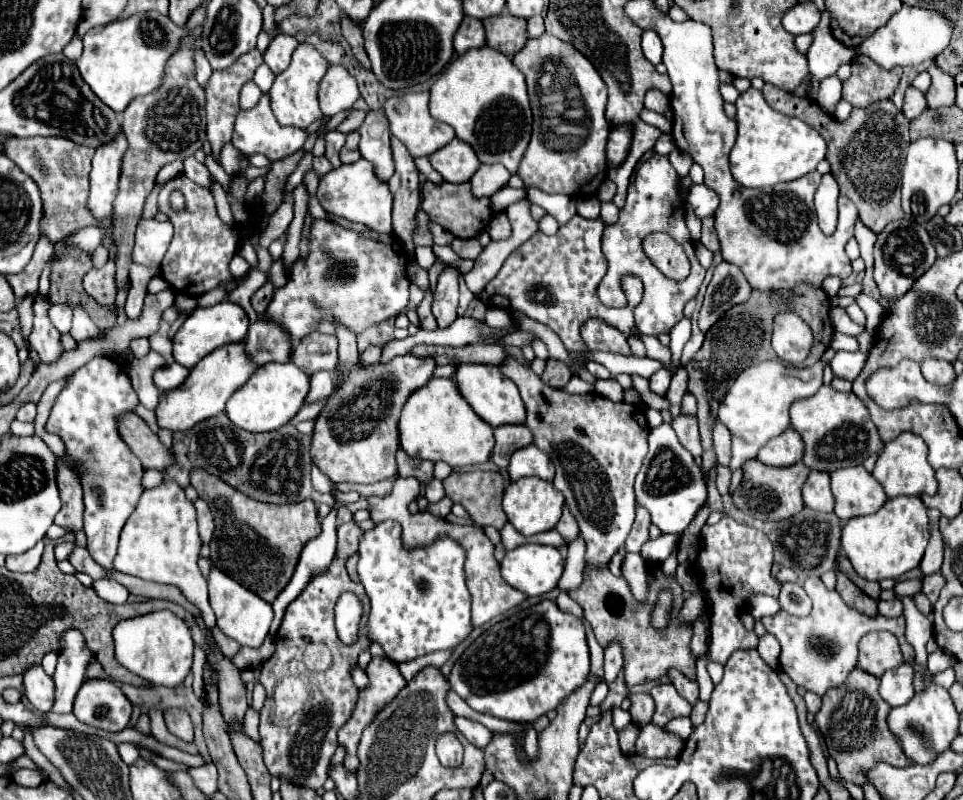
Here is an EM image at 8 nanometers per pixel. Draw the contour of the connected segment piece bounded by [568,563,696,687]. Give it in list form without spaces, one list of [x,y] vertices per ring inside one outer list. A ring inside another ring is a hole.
[[[652,563],[648,567],[648,599],[644,603],[638,603],[634,599],[634,595],[630,591],[630,585],[626,583],[624,577],[614,577],[608,569],[586,571],[584,573],[584,583],[576,591],[570,591],[568,595],[584,609],[584,617],[592,625],[596,641],[600,643],[600,647],[606,647],[612,641],[620,643],[622,653],[624,653],[624,681],[626,681],[626,687],[659,679],[665,676],[669,669],[678,669],[688,679],[696,679],[696,671],[694,671],[696,657],[690,651],[692,625],[680,623],[680,619],[678,619],[680,609],[684,605],[682,587],[678,585],[676,577],[666,577],[662,573],[660,563]],[[664,587],[674,589],[674,597],[676,597],[674,617],[672,617],[670,625],[666,627],[666,631],[656,631],[650,625],[650,611],[654,607],[656,593]]]

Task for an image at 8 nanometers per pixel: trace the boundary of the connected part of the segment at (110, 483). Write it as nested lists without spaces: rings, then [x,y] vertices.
[[[92,359],[84,367],[80,367],[68,385],[58,395],[46,429],[60,435],[68,455],[82,465],[78,467],[82,487],[84,487],[84,531],[88,535],[88,551],[102,565],[112,567],[118,535],[134,511],[142,487],[140,479],[144,467],[132,455],[132,451],[122,443],[116,417],[124,411],[134,411],[138,405],[138,397],[130,385],[130,379],[122,367],[122,363],[114,359]]]

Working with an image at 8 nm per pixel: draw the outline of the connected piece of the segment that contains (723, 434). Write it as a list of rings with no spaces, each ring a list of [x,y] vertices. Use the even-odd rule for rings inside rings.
[[[717,420],[713,430],[713,444],[718,464],[729,465],[732,455],[731,443],[730,431]]]

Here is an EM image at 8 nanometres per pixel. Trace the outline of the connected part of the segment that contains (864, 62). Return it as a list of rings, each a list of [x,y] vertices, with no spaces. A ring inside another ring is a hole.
[[[866,55],[852,59],[852,75],[843,82],[842,98],[852,107],[868,107],[878,99],[888,99],[894,95],[902,67],[894,71],[882,71],[878,63],[870,61]]]

